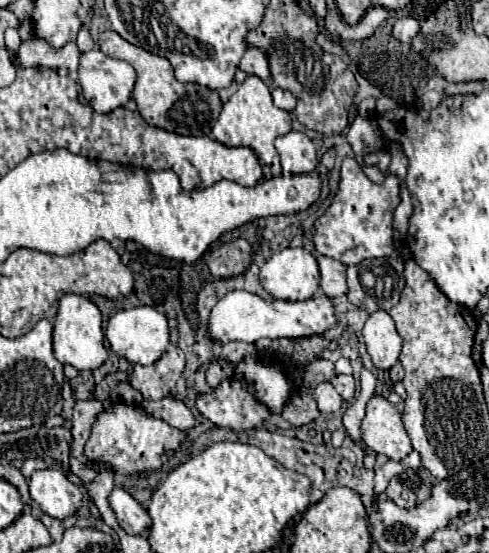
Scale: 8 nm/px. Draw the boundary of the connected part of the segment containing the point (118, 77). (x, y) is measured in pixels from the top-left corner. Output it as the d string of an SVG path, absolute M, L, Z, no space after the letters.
M97 47L81 55L79 63L79 85L83 89L83 97L97 113L109 113L117 107L123 107L131 99L131 91L135 85L135 69L119 59L111 59L101 53Z

